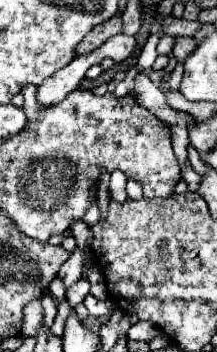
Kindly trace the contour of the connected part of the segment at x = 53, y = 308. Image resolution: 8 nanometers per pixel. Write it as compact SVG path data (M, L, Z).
M45 292L41 296L41 302L43 302L43 308L45 308L45 324L51 326L53 318L57 314L57 300L55 300L55 296L51 292Z

